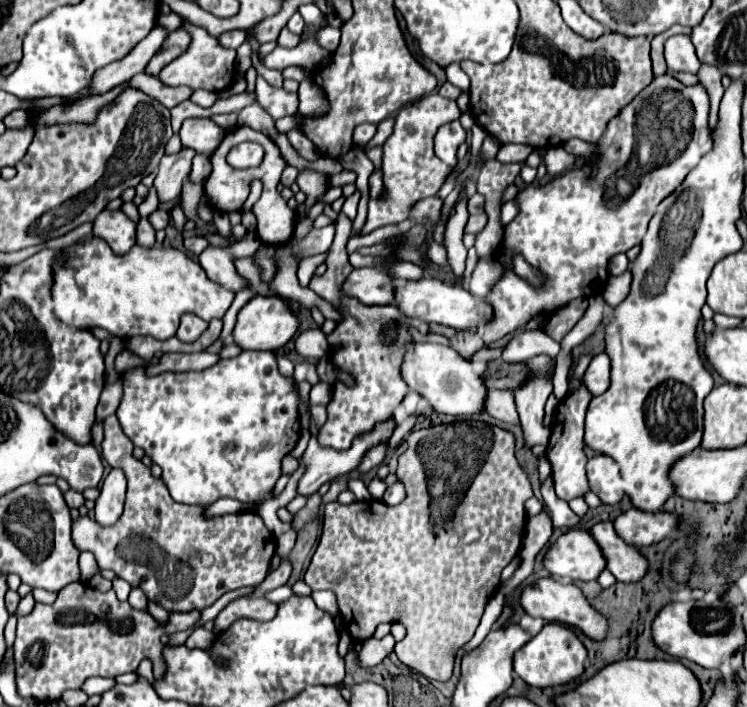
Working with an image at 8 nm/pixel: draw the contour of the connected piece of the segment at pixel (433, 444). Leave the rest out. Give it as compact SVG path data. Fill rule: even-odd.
M474 419L454 421L454 423L448 423L448 425L436 425L436 427L412 431L406 437L406 443L408 443L408 449L398 457L398 477L404 481L408 497L400 505L396 505L396 507L380 505L378 501L370 501L368 507L366 507L364 501L356 501L352 505L342 505L338 501L328 503L326 505L326 513L324 513L322 537L320 537L320 543L316 547L314 557L310 561L310 567L308 567L306 575L304 575L304 581L312 589L332 589L336 593L340 615L344 619L344 627L348 629L348 633L352 635L354 641L364 641L364 639L372 637L376 625L380 625L380 623L404 623L406 629L408 629L408 635L400 641L398 659L406 667L426 675L428 679L448 681L450 675L452 675L452 653L474 637L474 631L480 625L480 619L482 619L482 613L486 609L486 603L492 599L492 595L500 587L502 569L506 565L510 565L512 559L520 553L522 537L526 533L526 523L528 523L528 515L526 515L524 503L534 493L532 493L532 485L530 485L528 475L524 473L524 469L520 467L520 463L514 457L514 437L512 437L512 433L508 433L508 431L496 427L496 425L488 425L484 421L476 421L474 423ZM472 445L492 445L488 455L486 455L486 459L484 459L484 463L482 463L482 467L480 467L480 471L474 475L474 479L472 479Z

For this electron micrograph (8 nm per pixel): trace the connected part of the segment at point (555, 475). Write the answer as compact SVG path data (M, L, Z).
M580 383L580 387L564 397L564 401L558 403L556 415L552 419L552 435L550 443L546 449L546 459L552 465L552 479L554 479L554 489L556 495L564 501L572 501L576 497L584 497L590 493L588 485L588 475L584 465L588 463L588 457L584 455L584 445L582 445L582 435L584 435L584 415L588 409L588 403L592 399L592 393L588 393L588 387Z

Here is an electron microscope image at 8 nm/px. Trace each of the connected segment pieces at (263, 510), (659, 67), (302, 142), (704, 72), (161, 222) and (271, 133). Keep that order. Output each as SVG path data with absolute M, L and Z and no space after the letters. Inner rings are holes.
M300 467L300 469L290 477L290 481L288 481L288 485L286 485L286 489L282 491L280 497L268 499L257 509L257 513L263 519L264 524L275 536L291 528L291 525L282 522L278 518L277 511L279 508L286 507L286 505L296 497L296 481L302 477L302 471L304 471L304 467Z
M668 30L652 39L652 65L654 65L654 75L664 75L666 73L666 61L664 61L664 43L676 33L668 33Z
M298 129L288 131L286 137L288 137L290 145L298 151L298 155L300 155L302 159L306 159L306 161L316 161L316 159L318 159L318 149L316 149Z
M702 65L700 71L698 71L698 79L700 83L706 87L708 95L710 95L710 111L709 111L709 126L714 129L718 121L718 112L720 106L720 99L724 95L724 87L720 83L722 75L718 75L714 71L714 67L708 67L708 65Z
M156 209L154 213L150 213L150 217L148 217L148 221L152 223L152 227L158 231L158 229L164 229L166 225L168 225L168 213L166 211L162 211L162 209Z
M256 101L252 105L248 105L248 109L242 109L238 113L238 125L256 129L256 131L268 135L272 141L276 141L276 137L278 137L278 129L276 129L272 117L268 117L268 113L264 113L264 109L260 109L260 105L256 105Z

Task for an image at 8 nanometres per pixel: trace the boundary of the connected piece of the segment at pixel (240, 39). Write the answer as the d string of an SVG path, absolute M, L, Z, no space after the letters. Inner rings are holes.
M236 29L236 31L226 31L226 33L222 33L222 35L218 37L218 43L220 43L222 47L228 47L228 49L238 49L244 41L246 41L246 31L240 31L240 29Z

